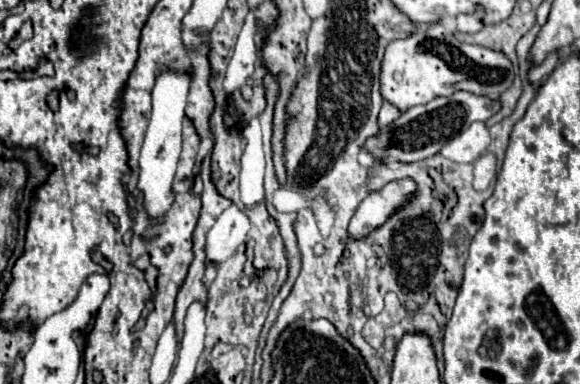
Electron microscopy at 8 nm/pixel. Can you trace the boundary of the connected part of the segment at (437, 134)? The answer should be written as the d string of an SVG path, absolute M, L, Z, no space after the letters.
M456 92L448 98L434 98L424 106L414 106L404 112L396 122L392 122L386 132L376 138L366 140L366 148L376 154L382 162L418 162L430 158L442 150L456 134L464 132L472 122L488 120L492 114L500 110L500 100L490 100L482 94Z

